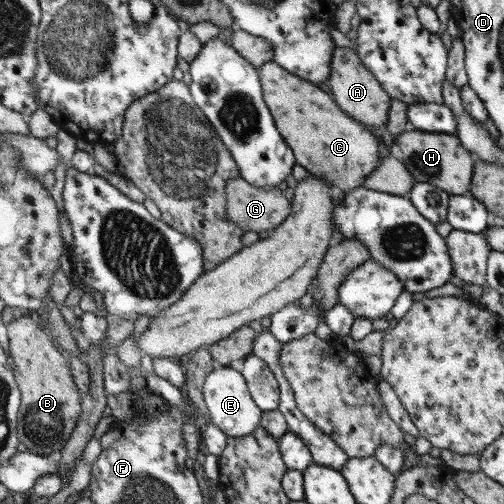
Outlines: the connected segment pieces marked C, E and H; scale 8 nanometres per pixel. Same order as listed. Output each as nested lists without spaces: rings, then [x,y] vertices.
[[[271,60],[261,68],[263,92],[274,113],[279,131],[294,149],[297,162],[311,175],[337,186],[347,193],[363,186],[364,180],[380,163],[377,139],[351,116],[347,116],[325,89],[291,74],[282,65]]]
[[[220,366],[207,377],[204,384],[205,402],[209,407],[209,421],[215,423],[229,437],[247,436],[262,426],[264,410],[251,396],[250,386],[242,372]]]
[[[417,129],[403,131],[393,140],[401,152],[402,163],[414,183],[429,183],[441,188],[448,195],[467,194],[473,174],[470,152],[463,148],[455,134],[425,132]]]

